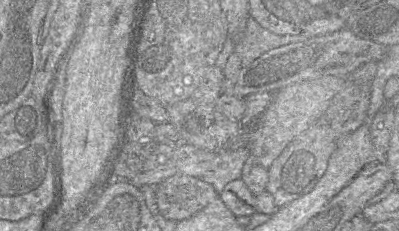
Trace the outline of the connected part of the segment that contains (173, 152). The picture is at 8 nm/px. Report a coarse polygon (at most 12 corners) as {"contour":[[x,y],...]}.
{"contour":[[169,121],[130,181],[158,185],[185,174],[220,194],[241,178],[247,148],[209,151],[187,144]]}

